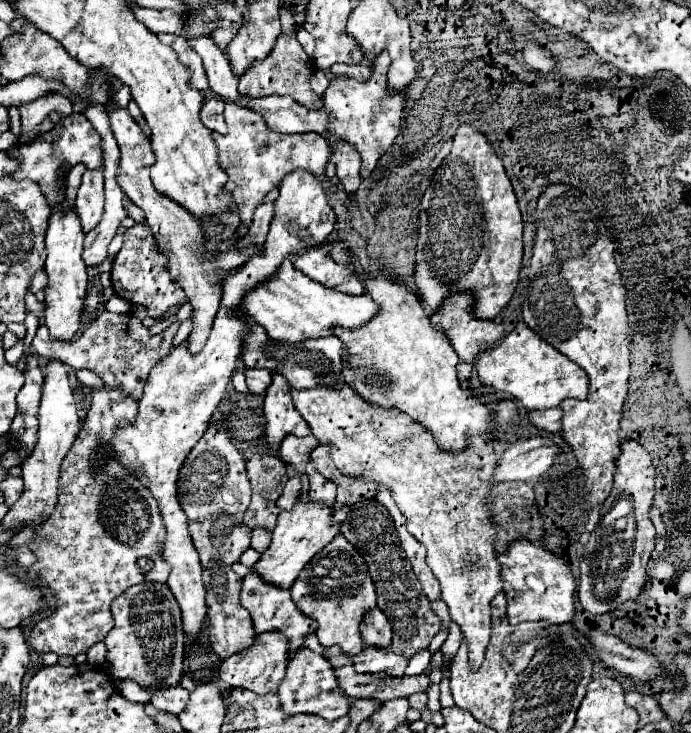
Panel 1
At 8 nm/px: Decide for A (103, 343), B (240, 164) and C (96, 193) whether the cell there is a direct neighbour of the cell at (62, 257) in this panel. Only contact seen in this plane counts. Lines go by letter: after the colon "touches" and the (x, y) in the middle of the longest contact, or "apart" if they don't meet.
A: touches (59, 340)
B: apart
C: touches (79, 221)

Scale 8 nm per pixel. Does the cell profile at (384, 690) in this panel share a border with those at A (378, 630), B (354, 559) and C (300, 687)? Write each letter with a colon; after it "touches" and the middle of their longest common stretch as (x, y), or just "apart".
A: apart
B: touches (341, 651)
C: touches (337, 679)

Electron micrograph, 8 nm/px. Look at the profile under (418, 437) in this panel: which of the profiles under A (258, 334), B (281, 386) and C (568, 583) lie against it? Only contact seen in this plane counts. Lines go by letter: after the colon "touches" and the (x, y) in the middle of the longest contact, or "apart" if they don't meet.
A: touches (316, 386)
B: touches (298, 411)
C: touches (499, 569)

